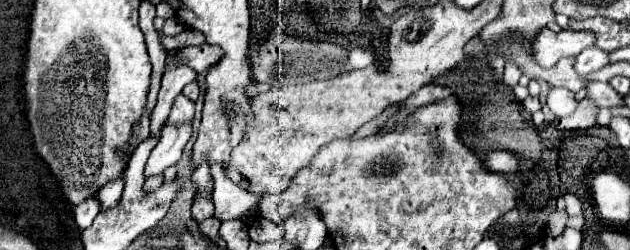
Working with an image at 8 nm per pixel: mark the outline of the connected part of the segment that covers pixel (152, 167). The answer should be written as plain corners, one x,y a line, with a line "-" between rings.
190,121
182,123
182,125
166,123
166,127
162,129
162,137
160,137
158,145
152,149
152,153
148,157
144,175
162,175
162,171
166,167
178,163
190,135
192,135
192,123

